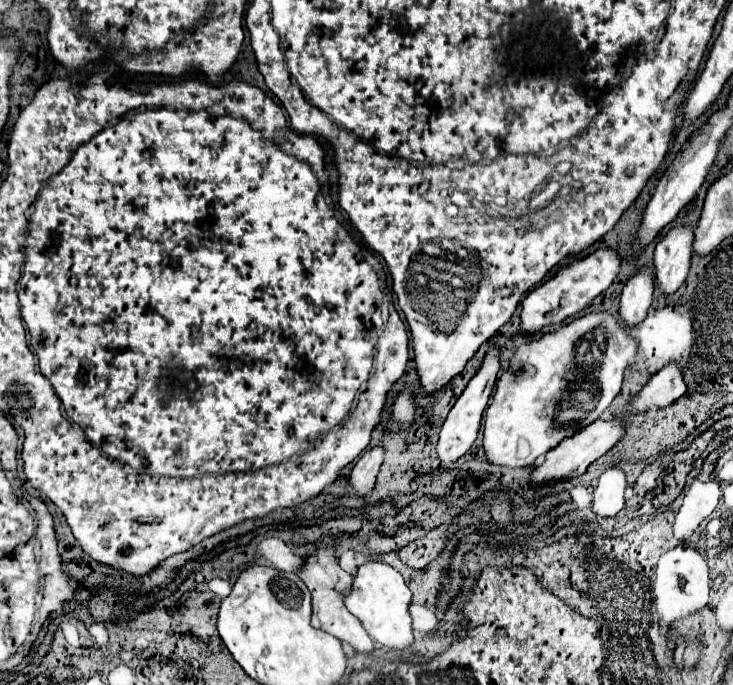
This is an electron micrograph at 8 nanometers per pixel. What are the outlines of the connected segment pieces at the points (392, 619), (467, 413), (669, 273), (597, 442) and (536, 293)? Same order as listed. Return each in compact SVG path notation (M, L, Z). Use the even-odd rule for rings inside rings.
M370 560L356 570L352 586L344 594L344 604L380 646L390 650L404 650L412 644L412 620L408 614L410 598L412 592L396 568L378 560Z
M492 346L484 360L482 360L482 366L480 370L472 376L472 380L468 382L466 390L460 394L460 398L456 400L456 404L452 406L444 426L442 426L442 432L440 432L440 440L438 440L438 458L442 460L442 468L446 468L446 464L450 464L452 460L464 456L472 442L476 440L476 434L478 434L478 428L480 428L480 420L482 420L482 412L486 410L488 406L488 398L496 386L496 376L498 376L498 370L500 370L500 346Z
M676 224L656 244L654 276L664 294L672 294L686 280L694 254L694 230L698 226Z
M612 416L610 420L594 420L592 424L576 430L570 438L564 438L554 450L550 450L546 454L546 460L542 464L536 466L536 470L532 472L532 484L542 484L542 482L552 482L552 480L562 480L562 478L570 478L570 476L578 476L578 474L584 474L586 468L598 460L602 454L606 454L614 444L618 444L624 434L626 434L626 424L628 420L626 418L620 418L620 416Z
M600 248L588 256L576 256L566 266L562 266L552 278L536 286L524 300L520 312L520 332L534 334L540 328L560 324L572 314L582 312L592 304L596 296L600 296L618 276L622 266L622 254L616 248Z

